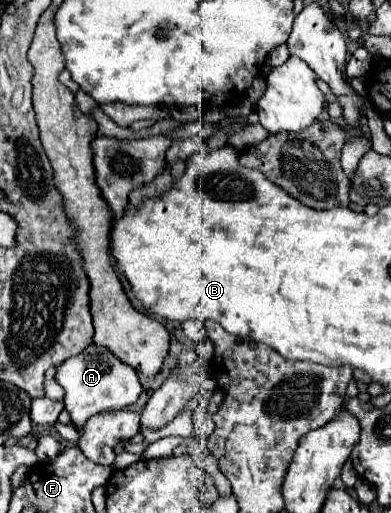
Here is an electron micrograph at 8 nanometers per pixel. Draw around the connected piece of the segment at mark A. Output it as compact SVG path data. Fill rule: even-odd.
M89 344L79 356L67 358L63 364L57 366L55 380L65 390L65 410L69 412L73 424L81 430L87 418L103 412L103 410L121 410L133 404L141 394L139 378L135 376L133 368L123 364L117 356L113 356L107 348L97 344Z

